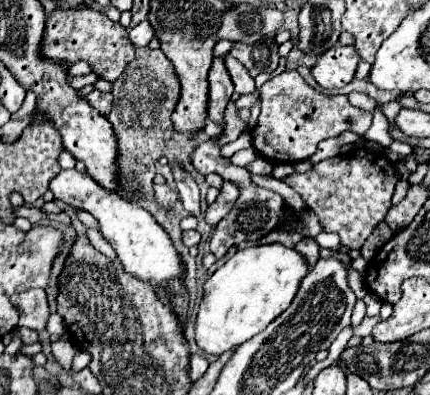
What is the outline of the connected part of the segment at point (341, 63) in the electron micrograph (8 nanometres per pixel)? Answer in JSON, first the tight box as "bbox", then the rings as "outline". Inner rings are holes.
{"bbox":[311,46,359,90],"outline":[[[333,46],[317,56],[317,64],[311,68],[311,74],[325,90],[341,88],[351,82],[357,62],[359,54],[353,46]]]}

